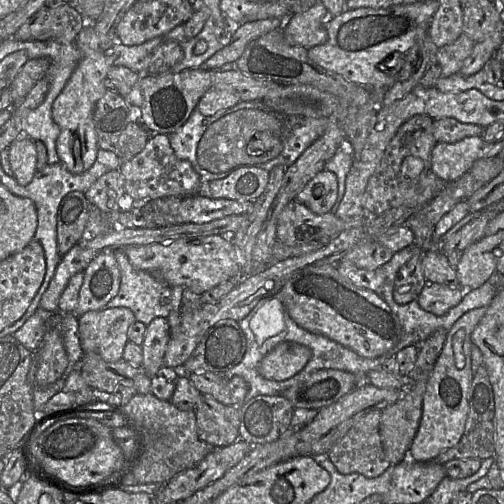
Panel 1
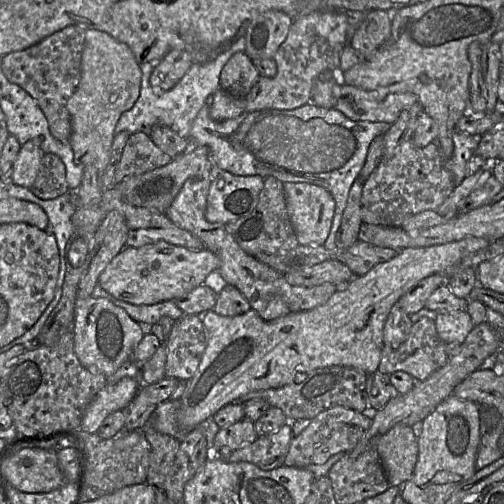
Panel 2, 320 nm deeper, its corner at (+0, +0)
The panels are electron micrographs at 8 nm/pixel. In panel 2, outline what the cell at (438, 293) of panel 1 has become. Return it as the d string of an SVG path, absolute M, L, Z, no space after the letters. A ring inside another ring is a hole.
M437 311L434 320L440 339L446 344L457 342L463 344L467 335L475 327L466 311Z

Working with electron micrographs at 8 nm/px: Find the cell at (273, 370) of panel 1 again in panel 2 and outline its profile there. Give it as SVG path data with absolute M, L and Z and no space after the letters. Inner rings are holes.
M468 236L441 245L402 249L391 260L375 266L363 276L354 277L344 287L339 288L326 303L272 321L264 321L252 309L235 317L220 316L214 310L198 314L207 335L207 346L195 375L185 382L186 388L179 400L177 424L181 434L186 435L201 422L212 418L221 408L235 403L242 396L254 391L280 388L293 382L298 374L331 366L355 368L366 375L375 373L384 346L384 324L392 306L423 279L445 272L465 257L487 248L490 244L491 241L485 238Z

